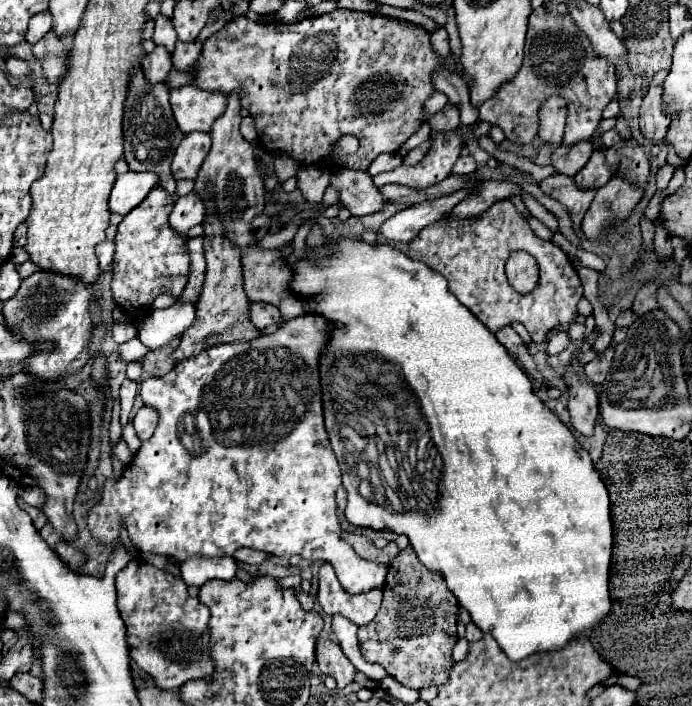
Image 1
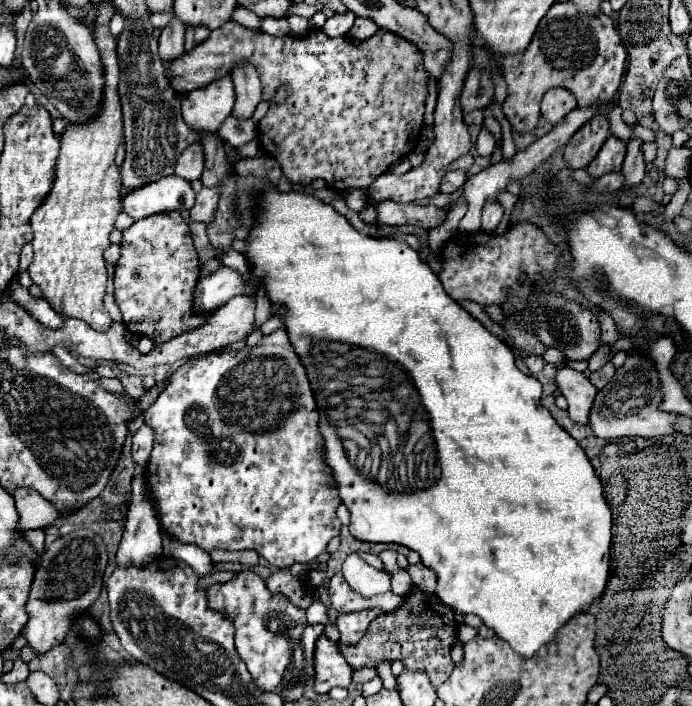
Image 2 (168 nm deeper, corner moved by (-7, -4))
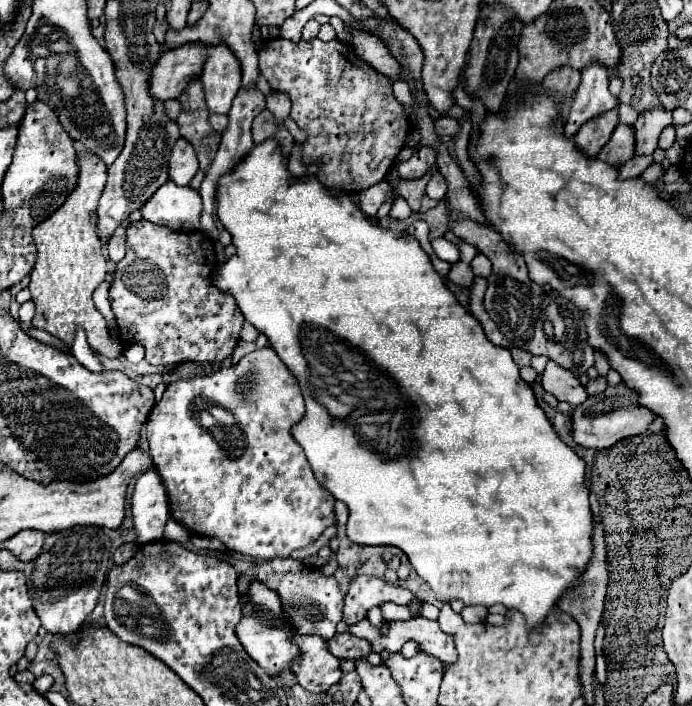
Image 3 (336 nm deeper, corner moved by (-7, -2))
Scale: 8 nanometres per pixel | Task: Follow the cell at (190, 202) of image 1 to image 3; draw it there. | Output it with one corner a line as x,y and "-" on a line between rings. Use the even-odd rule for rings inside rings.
251,85
251,87
241,87
239,93
235,95
233,99
233,107
231,111
227,113
227,119
229,119
229,125
227,129
223,131
223,137
221,137
221,145
217,149
217,157
213,161
213,165
209,167
203,183
201,183
201,197
203,197
203,215
201,215
201,231
207,233
209,237
217,237
217,227
215,227
215,185
219,181
221,175
229,173
245,155
247,151
253,147
253,139
251,139
251,123
253,119
265,109
265,95
257,89
257,85

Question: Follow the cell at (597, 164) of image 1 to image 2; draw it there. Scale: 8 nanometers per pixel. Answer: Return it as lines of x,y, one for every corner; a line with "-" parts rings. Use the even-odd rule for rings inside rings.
609,137
605,141
605,145
601,147
599,155
593,159
593,163
587,167
587,173
597,179
601,175
607,175
607,173
615,173
615,171
621,171
621,163
625,159
625,143
615,139
615,137

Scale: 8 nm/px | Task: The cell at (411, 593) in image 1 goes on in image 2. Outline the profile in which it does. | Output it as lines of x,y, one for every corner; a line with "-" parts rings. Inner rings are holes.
413,587
399,609
379,615
371,621
365,639
361,639
357,645
341,645
341,651
347,659
347,663
353,669
363,667
377,667
381,661
401,661
403,669
409,671
423,671
431,679
433,687
439,687
453,671
455,663
451,661
451,645
457,639
457,621
455,611
441,603
435,593
425,593
419,587

